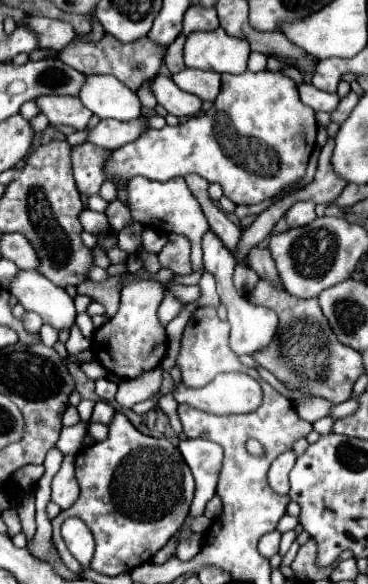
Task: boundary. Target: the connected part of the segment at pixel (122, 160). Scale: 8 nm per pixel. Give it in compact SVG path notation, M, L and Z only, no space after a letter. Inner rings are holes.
M245 72L245 74L221 74L221 92L215 98L211 110L205 114L191 116L177 126L165 126L161 130L145 130L137 140L111 152L105 164L105 174L115 184L127 184L131 176L145 176L149 180L171 180L175 176L199 174L209 182L217 182L223 188L223 194L235 204L253 206L265 198L277 196L285 186L299 182L305 176L309 156L315 148L317 120L315 110L307 108L299 100L297 84L283 72ZM259 152L267 154L263 162Z

